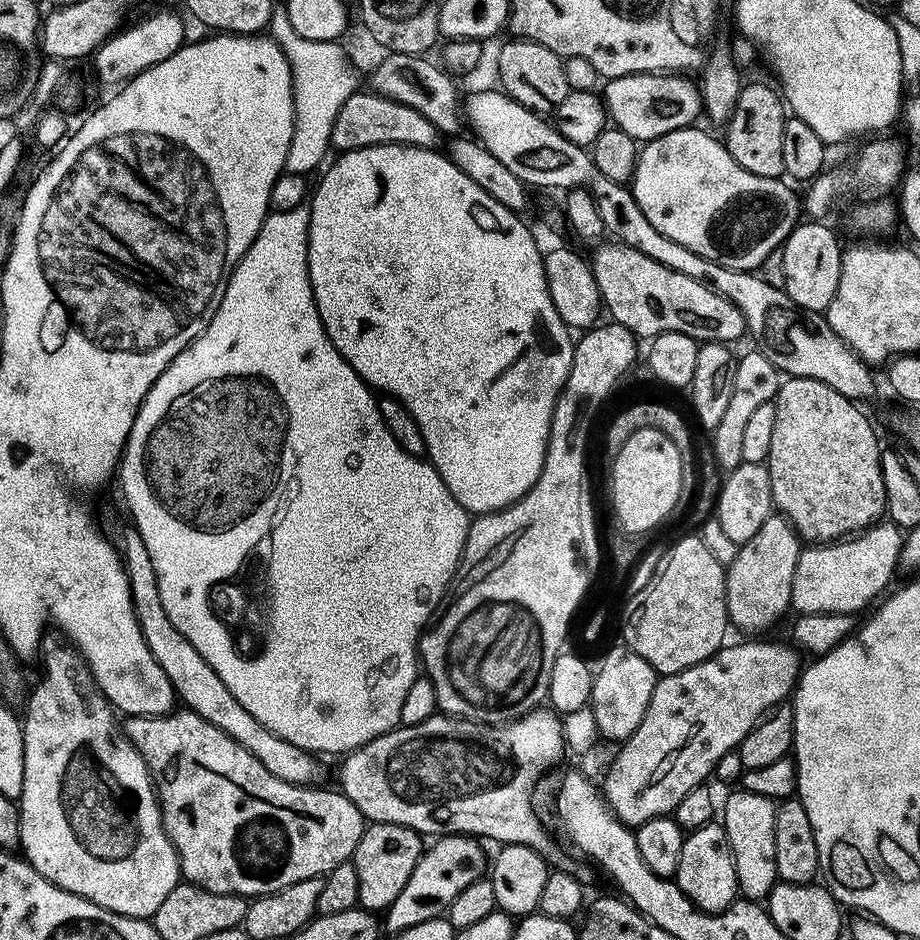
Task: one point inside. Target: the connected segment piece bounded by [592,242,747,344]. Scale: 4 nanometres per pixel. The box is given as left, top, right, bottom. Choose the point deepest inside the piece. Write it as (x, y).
(643, 296)

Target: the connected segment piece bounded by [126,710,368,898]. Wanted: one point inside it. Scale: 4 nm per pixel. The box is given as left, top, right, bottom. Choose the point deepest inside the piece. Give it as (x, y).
(240, 831)

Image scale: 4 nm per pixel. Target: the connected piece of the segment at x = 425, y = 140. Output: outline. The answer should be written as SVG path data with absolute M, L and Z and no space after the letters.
M360 90L342 106L341 113L334 122L331 147L340 154L378 146L435 149L439 140L442 140L440 131L422 114L418 114L418 110L378 96L371 90Z

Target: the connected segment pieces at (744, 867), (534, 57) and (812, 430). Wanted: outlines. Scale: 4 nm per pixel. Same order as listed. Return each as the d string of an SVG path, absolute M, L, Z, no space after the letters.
M736 790L724 808L722 827L730 838L732 855L736 862L736 877L740 883L739 895L746 900L767 901L780 879L774 854L774 822L777 801L758 794Z
M509 39L509 44L500 52L496 64L500 67L499 87L511 96L514 102L518 102L523 108L537 114L552 114L562 102L572 93L572 87L568 81L568 69L565 61L554 50L546 50L538 42Z
M788 378L780 385L780 390L774 399L776 408L776 421L774 422L773 438L767 445L766 467L772 483L773 502L777 509L782 511L783 519L796 527L797 534L801 541L812 546L839 542L845 538L851 538L861 532L867 532L869 528L881 523L885 519L888 511L886 482L883 481L883 466L881 464L882 447L876 441L876 432L872 429L872 424L859 412L857 405L853 401L842 398L838 390L826 386L817 380L797 380Z

